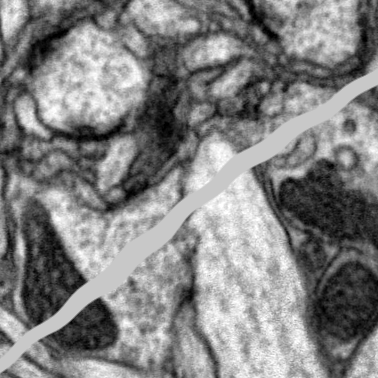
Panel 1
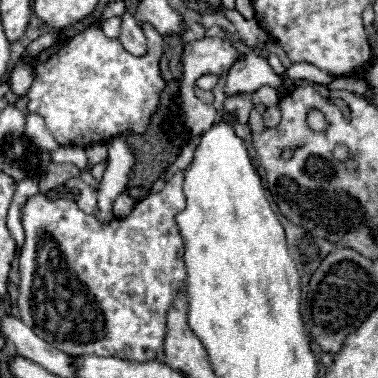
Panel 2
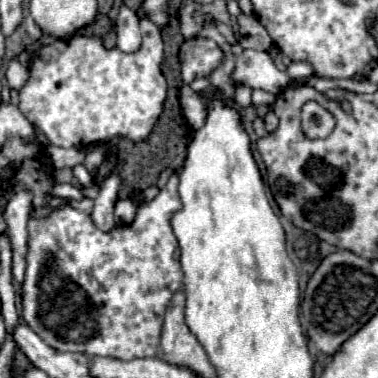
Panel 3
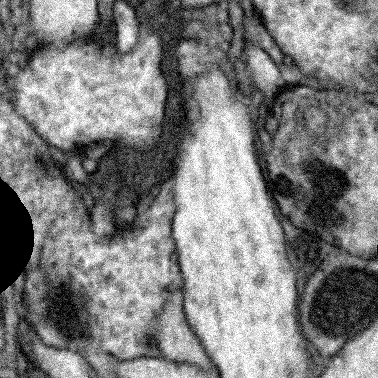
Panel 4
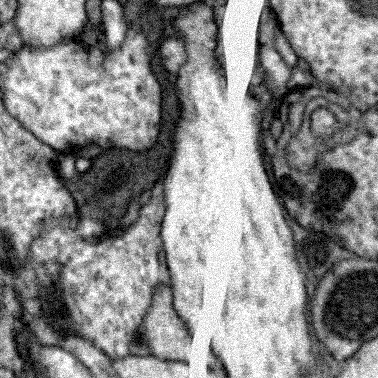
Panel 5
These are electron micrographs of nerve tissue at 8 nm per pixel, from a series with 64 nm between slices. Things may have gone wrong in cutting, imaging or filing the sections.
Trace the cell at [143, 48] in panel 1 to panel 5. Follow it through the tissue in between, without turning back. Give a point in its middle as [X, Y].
[115, 27]

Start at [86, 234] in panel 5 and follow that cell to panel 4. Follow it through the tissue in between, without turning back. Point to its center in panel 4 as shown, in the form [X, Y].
[102, 222]

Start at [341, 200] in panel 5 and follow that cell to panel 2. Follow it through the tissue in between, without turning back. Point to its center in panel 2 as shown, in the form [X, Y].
[358, 204]

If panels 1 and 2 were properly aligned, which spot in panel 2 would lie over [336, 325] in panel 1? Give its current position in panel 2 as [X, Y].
[328, 316]

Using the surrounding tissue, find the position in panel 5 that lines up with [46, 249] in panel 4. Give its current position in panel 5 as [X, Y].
[34, 247]

